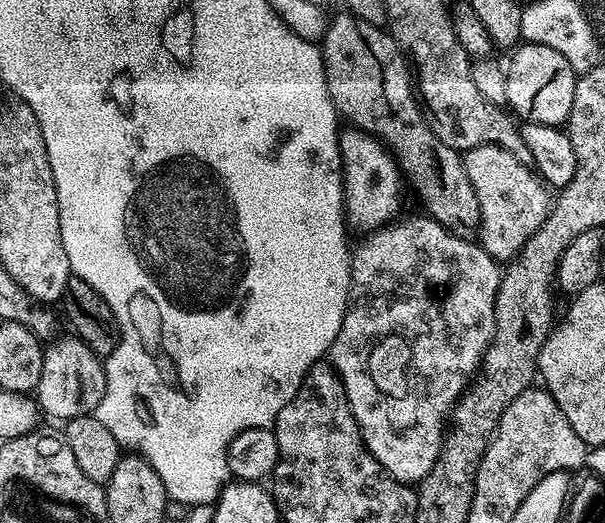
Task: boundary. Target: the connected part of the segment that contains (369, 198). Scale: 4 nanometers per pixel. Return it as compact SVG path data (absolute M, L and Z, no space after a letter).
M358 128L347 129L339 136L339 155L343 161L343 213L352 231L360 230L367 236L400 217L405 174L395 155L375 135Z

